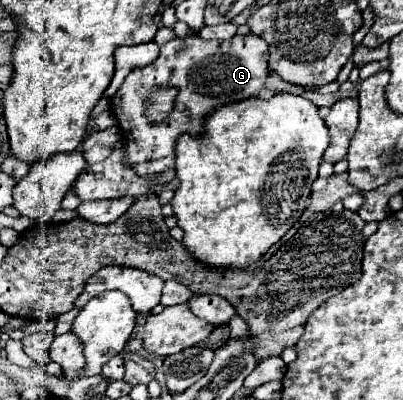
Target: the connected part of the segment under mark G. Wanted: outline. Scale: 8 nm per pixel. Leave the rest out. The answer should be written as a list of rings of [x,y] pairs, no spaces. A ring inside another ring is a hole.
[[[188,34],[186,38],[174,38],[166,44],[162,44],[160,46],[160,56],[152,64],[144,66],[142,70],[134,70],[130,76],[126,76],[126,82],[120,86],[118,94],[114,94],[114,98],[112,98],[112,112],[114,112],[122,132],[126,134],[126,138],[124,138],[126,140],[126,154],[128,154],[126,162],[134,164],[134,170],[142,176],[158,174],[162,184],[174,180],[176,178],[176,172],[174,172],[174,144],[176,144],[176,138],[182,132],[198,134],[202,130],[202,118],[212,108],[218,108],[226,102],[258,96],[258,92],[264,86],[266,76],[268,76],[268,46],[256,34],[246,34],[246,36],[236,34],[228,40],[202,40],[198,34]],[[158,86],[176,86],[178,96],[176,96],[176,102],[174,102],[174,112],[160,126],[152,126],[144,118],[142,100],[152,88],[158,88]]]

